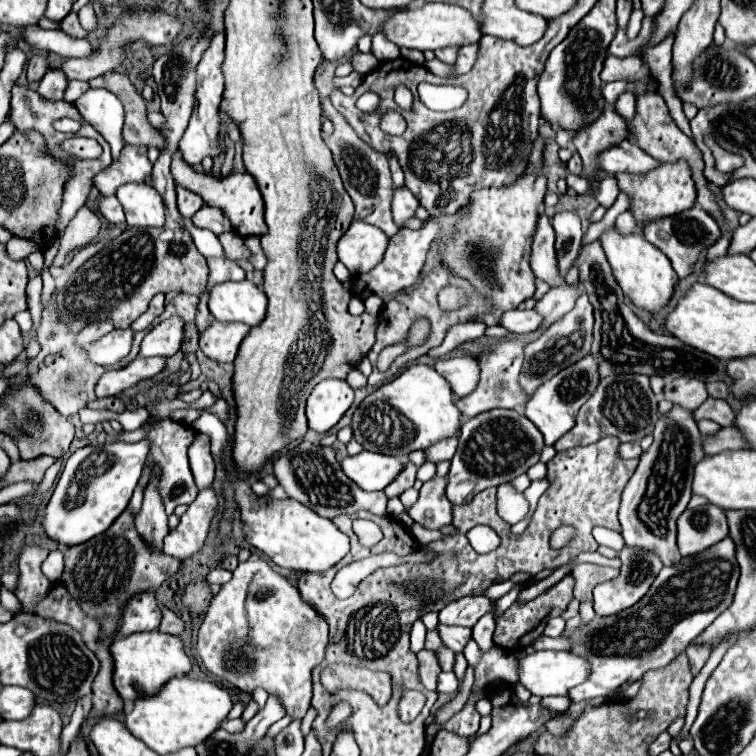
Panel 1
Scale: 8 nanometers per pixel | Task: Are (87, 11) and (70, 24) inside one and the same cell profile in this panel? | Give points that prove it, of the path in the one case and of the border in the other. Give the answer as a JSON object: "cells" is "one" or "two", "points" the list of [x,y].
{"cells":"two","points":[[78,13],[79,23],[82,25],[82,28],[87,33]]}

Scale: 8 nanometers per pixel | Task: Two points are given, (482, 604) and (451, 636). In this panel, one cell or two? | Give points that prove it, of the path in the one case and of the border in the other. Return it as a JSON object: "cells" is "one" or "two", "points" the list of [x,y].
{"cells":"two","points":[[439,624],[445,624],[448,626],[463,626],[472,629]]}

